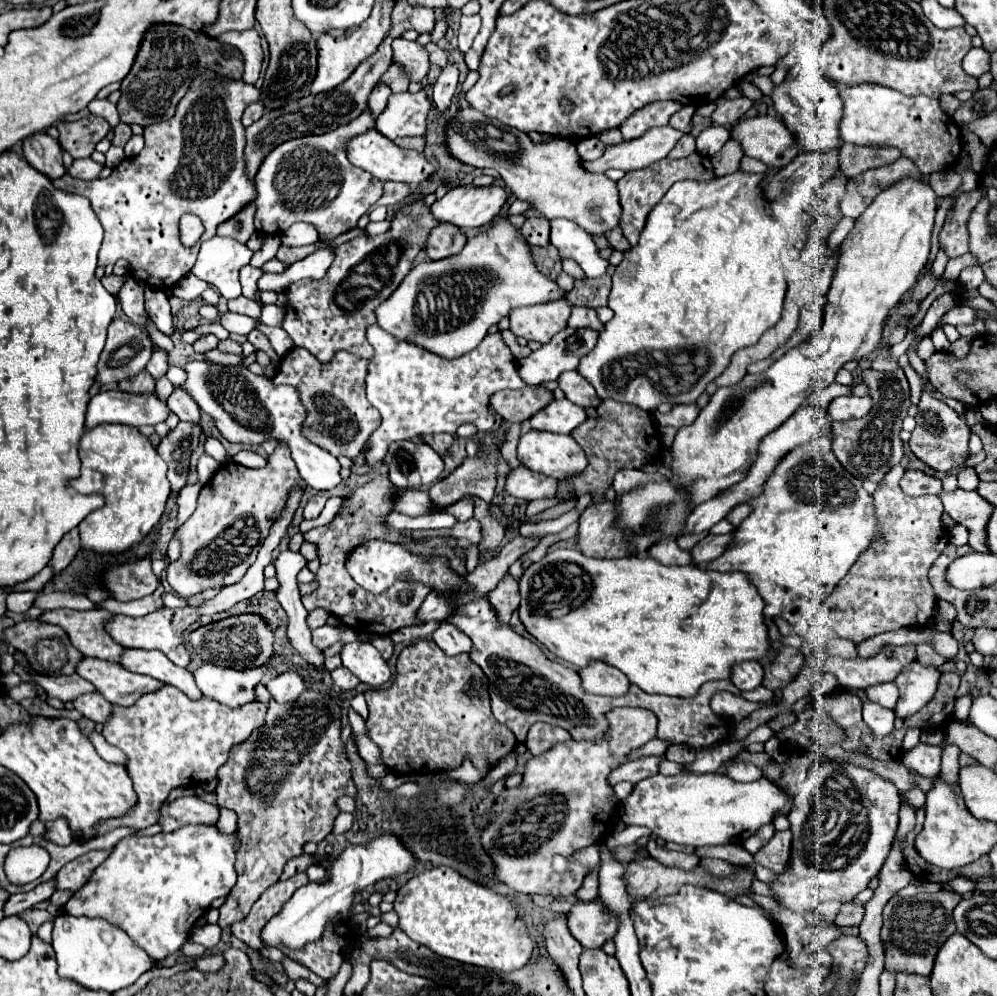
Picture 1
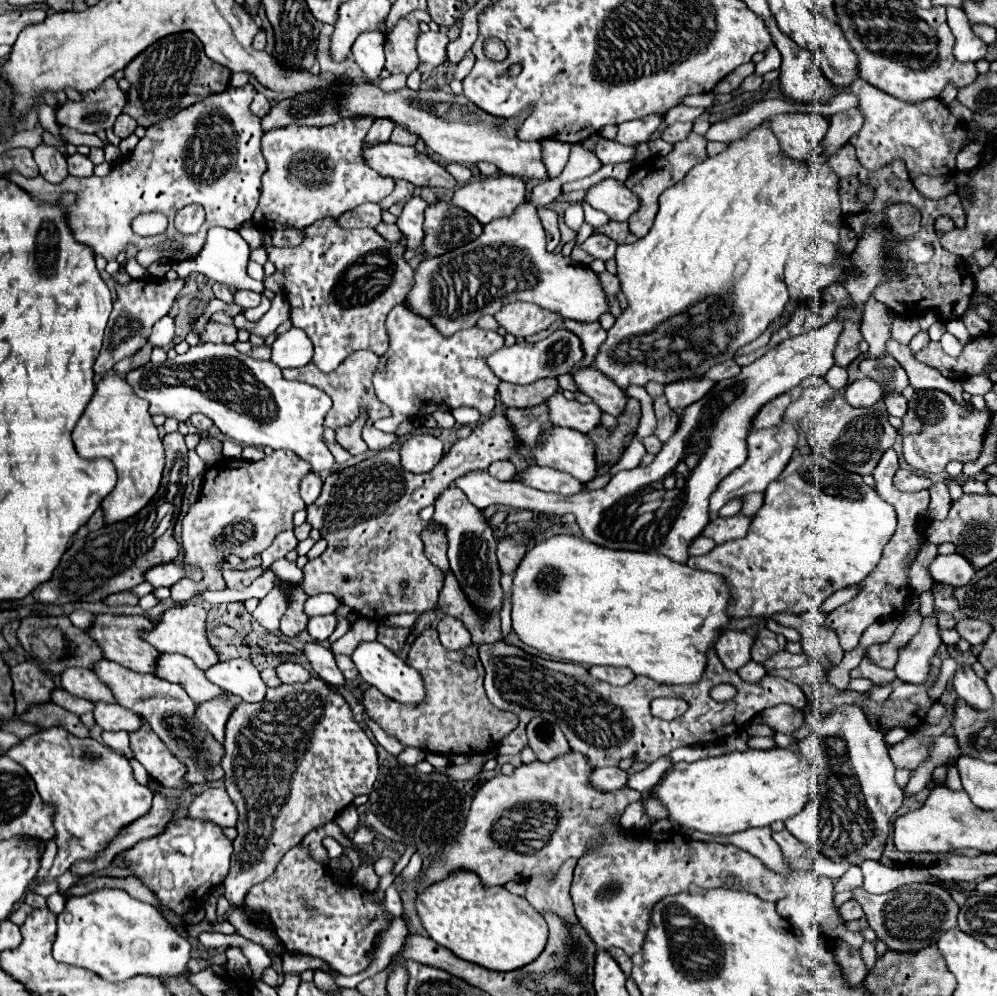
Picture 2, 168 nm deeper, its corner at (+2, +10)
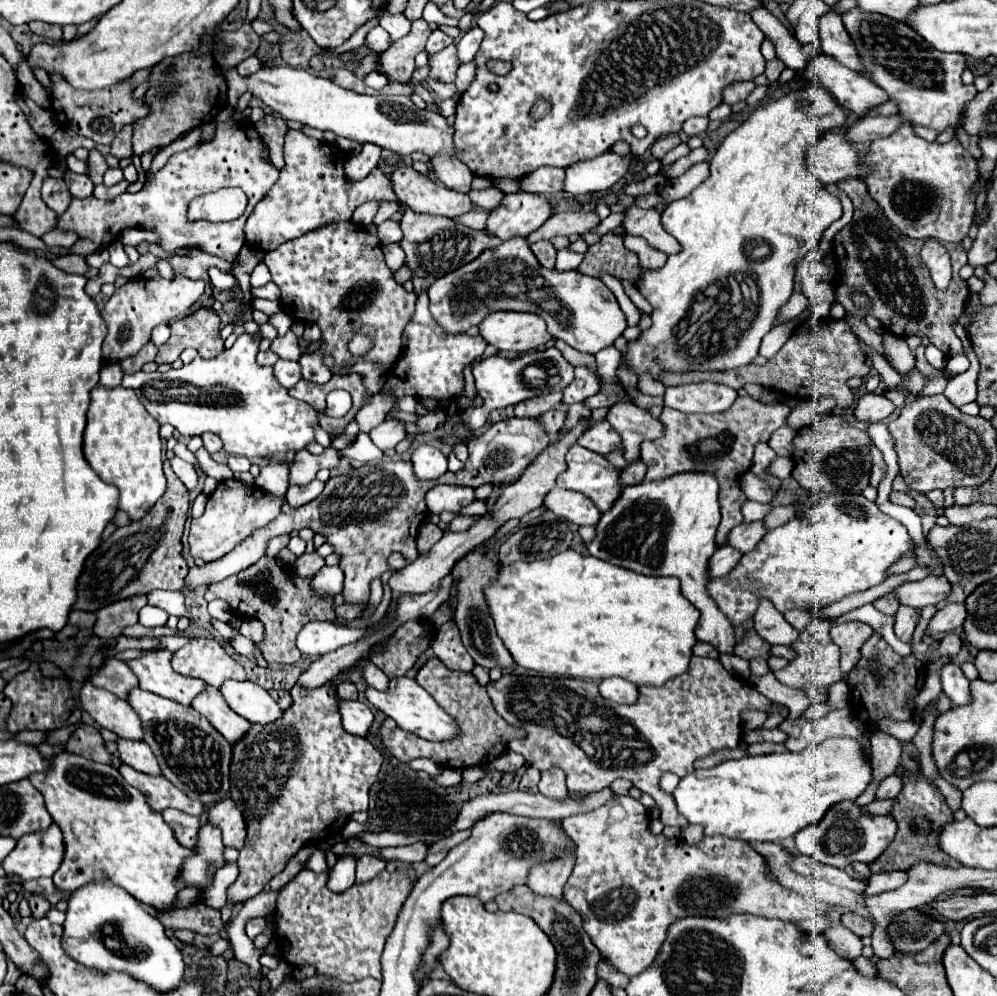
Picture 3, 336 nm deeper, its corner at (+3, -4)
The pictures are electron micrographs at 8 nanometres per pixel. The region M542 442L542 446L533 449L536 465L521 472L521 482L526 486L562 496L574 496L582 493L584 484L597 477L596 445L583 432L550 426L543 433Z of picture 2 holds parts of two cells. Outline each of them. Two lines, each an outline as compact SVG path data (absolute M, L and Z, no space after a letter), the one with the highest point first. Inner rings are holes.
M550 426L542 442L542 446L533 449L537 466L567 472L583 484L597 477L596 445L583 432Z
M532 465L521 472L521 482L544 492L574 496L584 490L583 482L574 479L567 472L560 472L545 466Z

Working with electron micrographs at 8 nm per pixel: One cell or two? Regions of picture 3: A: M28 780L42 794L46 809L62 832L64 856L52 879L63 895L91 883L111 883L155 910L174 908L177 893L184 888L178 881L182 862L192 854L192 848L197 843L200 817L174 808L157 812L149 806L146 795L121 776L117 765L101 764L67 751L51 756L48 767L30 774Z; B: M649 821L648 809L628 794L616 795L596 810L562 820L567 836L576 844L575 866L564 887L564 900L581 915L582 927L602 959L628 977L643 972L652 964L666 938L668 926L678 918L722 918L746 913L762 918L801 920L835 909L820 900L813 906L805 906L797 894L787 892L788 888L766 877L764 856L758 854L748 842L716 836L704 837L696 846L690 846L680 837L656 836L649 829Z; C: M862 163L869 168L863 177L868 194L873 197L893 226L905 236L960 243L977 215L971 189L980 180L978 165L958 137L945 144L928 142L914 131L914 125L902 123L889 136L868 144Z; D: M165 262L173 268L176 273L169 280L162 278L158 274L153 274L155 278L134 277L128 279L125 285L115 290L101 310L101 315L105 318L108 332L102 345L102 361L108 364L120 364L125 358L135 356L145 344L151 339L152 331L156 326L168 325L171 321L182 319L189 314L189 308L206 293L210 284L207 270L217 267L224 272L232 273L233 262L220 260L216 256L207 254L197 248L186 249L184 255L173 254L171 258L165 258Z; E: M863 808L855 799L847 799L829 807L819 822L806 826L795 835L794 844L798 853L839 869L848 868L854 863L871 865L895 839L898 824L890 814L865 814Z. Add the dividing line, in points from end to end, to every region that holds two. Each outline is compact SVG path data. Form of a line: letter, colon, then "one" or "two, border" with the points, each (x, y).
A: two, border (160, 812), (164, 821), (172, 830), (173, 837), (182, 845), (191, 849)
B: one
C: one
D: two, border (176, 274), (185, 275), (191, 279), (201, 279), (207, 285)
E: one

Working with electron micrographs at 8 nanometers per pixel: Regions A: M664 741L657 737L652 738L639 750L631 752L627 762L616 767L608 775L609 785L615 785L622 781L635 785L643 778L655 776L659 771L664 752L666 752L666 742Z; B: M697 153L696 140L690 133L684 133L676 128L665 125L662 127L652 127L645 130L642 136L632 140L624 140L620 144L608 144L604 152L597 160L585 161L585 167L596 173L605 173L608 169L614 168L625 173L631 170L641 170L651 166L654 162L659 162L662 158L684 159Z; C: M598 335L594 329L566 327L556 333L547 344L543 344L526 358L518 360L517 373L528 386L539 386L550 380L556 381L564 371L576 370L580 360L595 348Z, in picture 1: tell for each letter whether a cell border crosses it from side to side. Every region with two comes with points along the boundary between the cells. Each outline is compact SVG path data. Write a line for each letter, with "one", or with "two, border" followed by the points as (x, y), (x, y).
A: two, border (662, 757), (658, 754), (647, 754), (629, 759)
B: two, border (685, 133), (674, 145), (667, 156)
C: one

